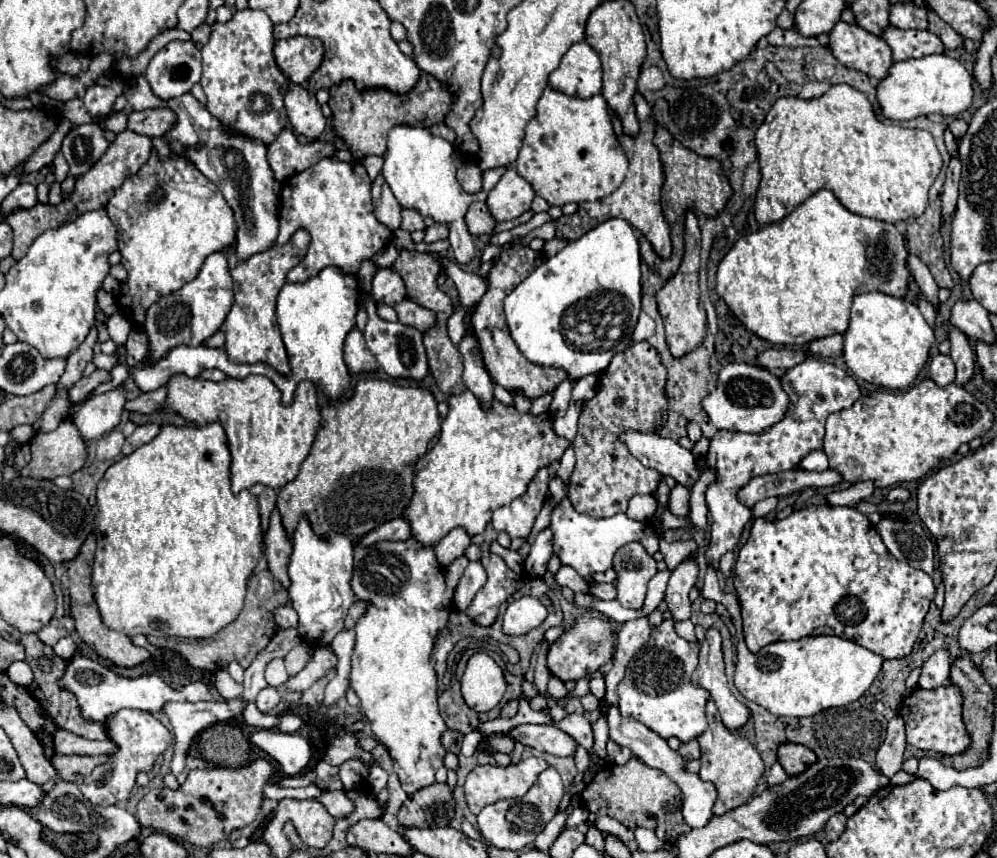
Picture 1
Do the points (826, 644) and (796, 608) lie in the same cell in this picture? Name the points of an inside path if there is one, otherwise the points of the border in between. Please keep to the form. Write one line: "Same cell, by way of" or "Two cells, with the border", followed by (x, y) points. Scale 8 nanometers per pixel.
Two cells, with the border (788, 641), (797, 641), (798, 639), (802, 639), (802, 637), (807, 637), (810, 635), (837, 635), (838, 637), (843, 637), (844, 639), (854, 641)

